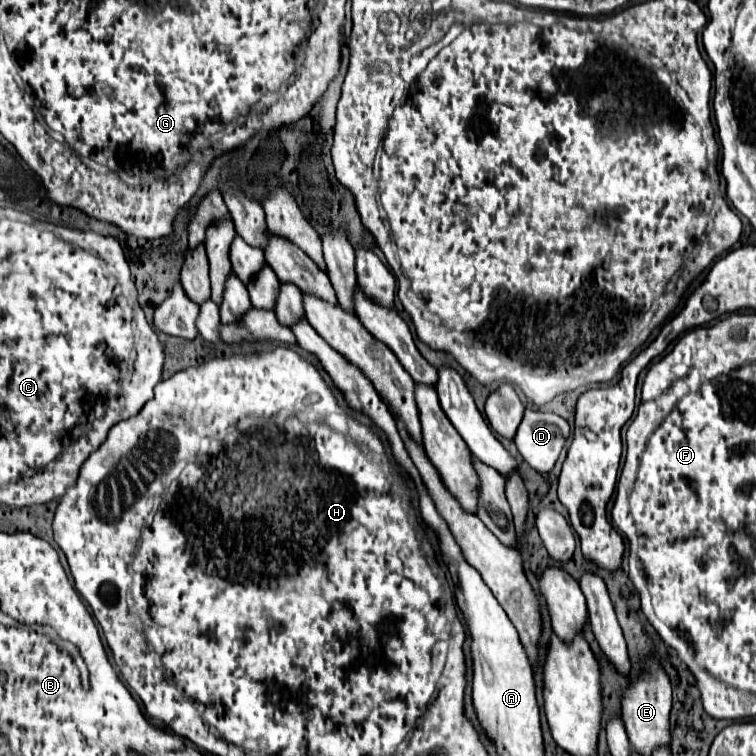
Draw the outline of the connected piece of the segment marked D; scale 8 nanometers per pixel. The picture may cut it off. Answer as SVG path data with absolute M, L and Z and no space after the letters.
M527 408L515 434L515 444L531 468L549 472L559 458L569 432L569 424L561 416Z

